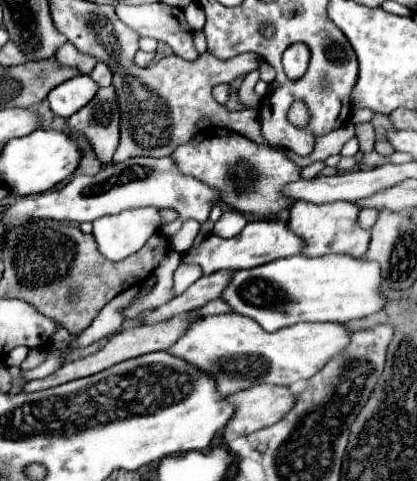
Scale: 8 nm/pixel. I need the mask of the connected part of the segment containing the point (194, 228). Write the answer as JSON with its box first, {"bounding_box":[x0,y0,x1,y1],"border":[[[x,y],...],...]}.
{"bounding_box":[170,219,200,253],"border":[[[186,219],[184,225],[182,225],[182,229],[174,237],[170,237],[172,249],[178,251],[178,253],[188,251],[188,247],[192,247],[192,243],[194,243],[194,239],[196,239],[198,233],[200,233],[200,223],[196,223],[194,219]]]}

